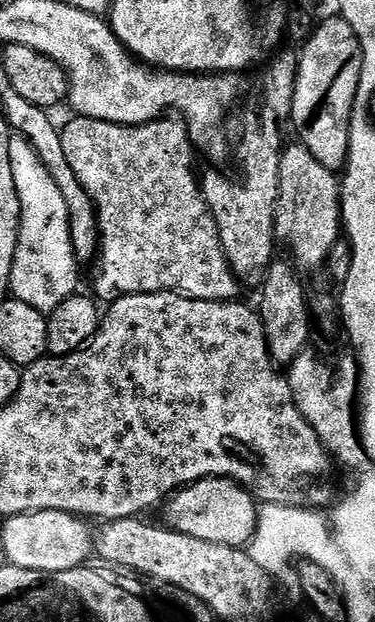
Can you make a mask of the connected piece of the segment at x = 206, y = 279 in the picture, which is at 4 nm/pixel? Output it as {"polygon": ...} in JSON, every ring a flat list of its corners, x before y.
{"polygon":[[76,115,72,116,71,119,72,121,67,126,65,124,62,126,61,143,65,146,65,156,69,158,69,163,77,174,77,179,81,179,81,187,85,187,85,191,95,205,95,210,99,216,99,255,97,258,99,274,95,277,94,296,103,303,110,303,134,293,179,293,183,297,192,297,198,301,236,300,240,296,238,293,239,289,241,290,241,282,225,259,225,251,215,221,210,215,205,216,204,210,198,204,196,204,197,206,183,206,181,198,166,197,165,194,159,193,159,185,191,185,194,181,196,184,197,173,195,177,195,169,191,166,193,146,190,137,187,136,186,125,179,119,174,119,174,121,171,121,173,119,151,121,147,125,118,125,117,123,105,123,101,119,89,119]]}

